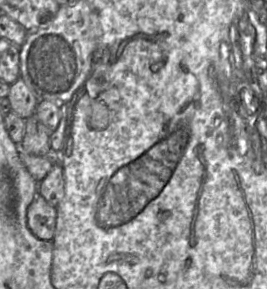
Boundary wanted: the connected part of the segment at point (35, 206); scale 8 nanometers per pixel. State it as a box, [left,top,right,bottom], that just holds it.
[27,195,57,240]

